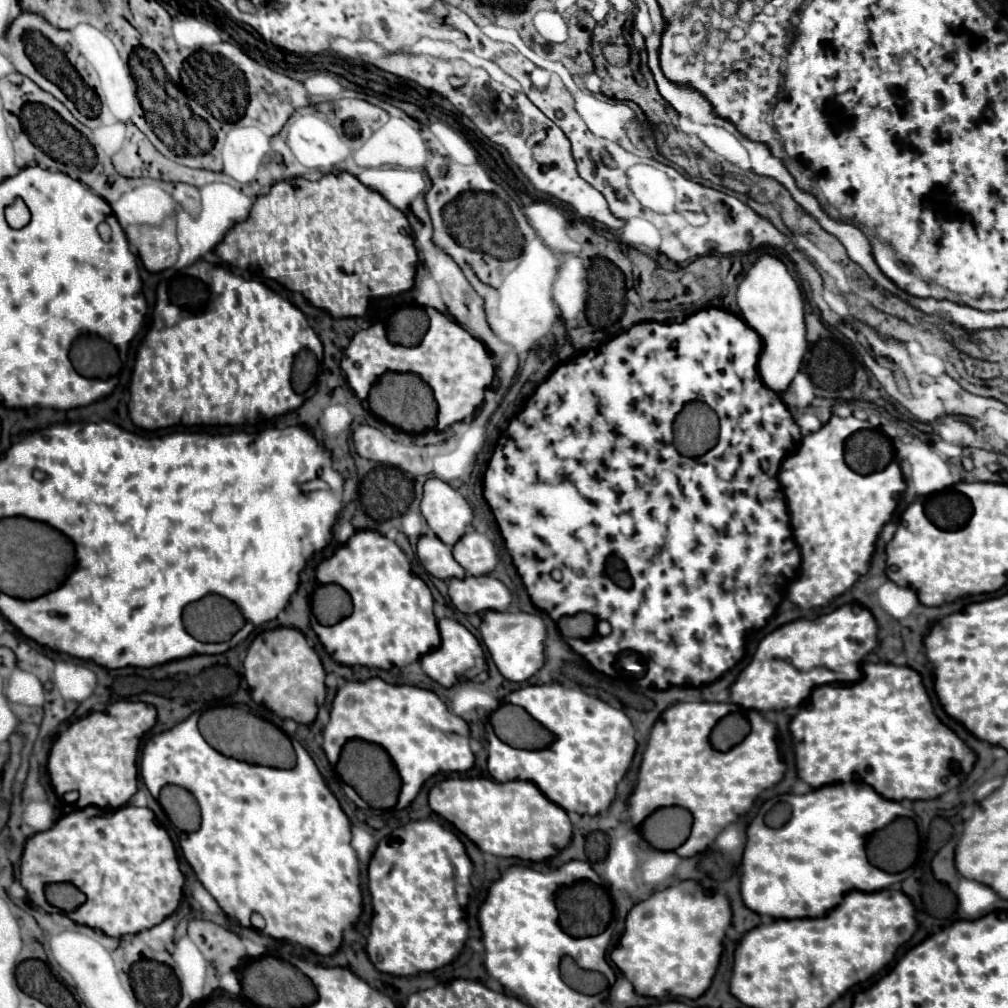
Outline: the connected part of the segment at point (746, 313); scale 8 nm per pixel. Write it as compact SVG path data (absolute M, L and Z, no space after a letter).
M761 255L737 287L737 305L745 323L763 339L763 351L759 357L759 375L763 383L775 393L783 393L797 375L807 349L803 297L797 281L789 275L783 261L771 255Z

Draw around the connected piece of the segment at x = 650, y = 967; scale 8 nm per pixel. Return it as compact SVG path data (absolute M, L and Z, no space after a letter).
M681 881L663 891L653 893L649 899L631 907L625 919L625 931L611 951L611 961L619 967L627 981L633 983L635 993L643 997L687 997L697 999L711 985L719 965L721 941L731 923L731 907L723 893L707 895L695 881Z

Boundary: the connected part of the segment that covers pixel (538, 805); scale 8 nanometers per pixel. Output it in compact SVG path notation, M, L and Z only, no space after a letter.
M471 777L471 779L445 779L435 783L429 791L429 807L441 815L445 821L453 823L469 841L473 841L481 851L497 855L497 857L517 857L543 861L547 857L557 855L571 839L571 821L567 813L553 805L533 783L529 781L509 781L497 783L493 779Z

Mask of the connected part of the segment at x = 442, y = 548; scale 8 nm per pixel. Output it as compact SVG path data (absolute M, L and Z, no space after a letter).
M433 533L419 537L417 543L417 557L421 565L437 579L451 579L451 577L465 577L465 569L453 559L451 547L445 545Z

